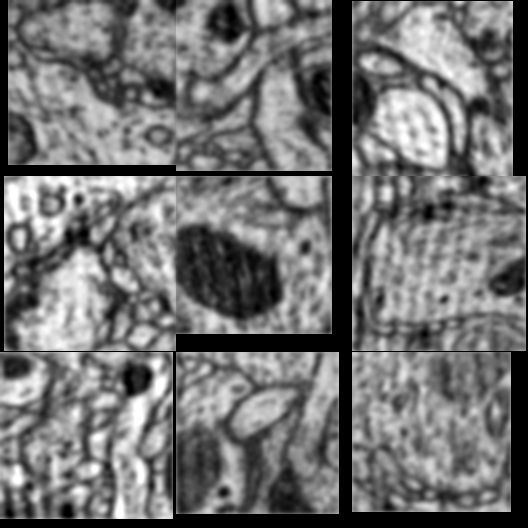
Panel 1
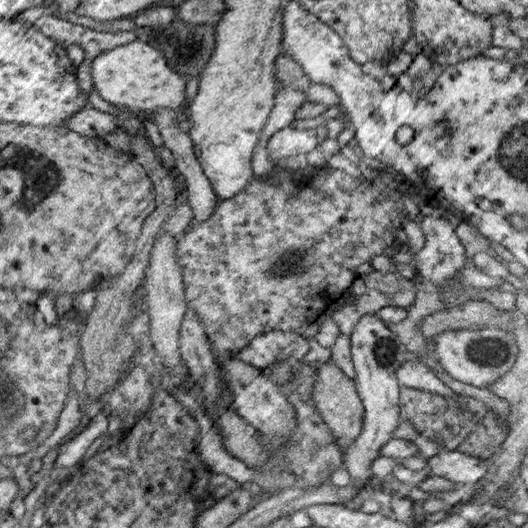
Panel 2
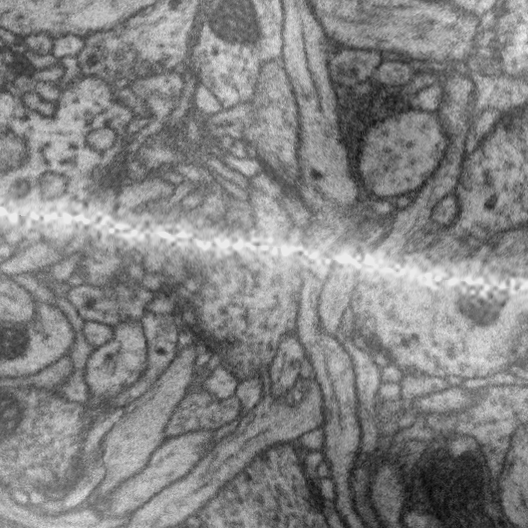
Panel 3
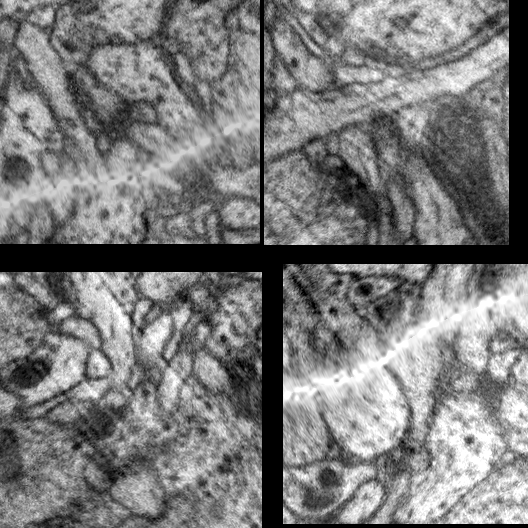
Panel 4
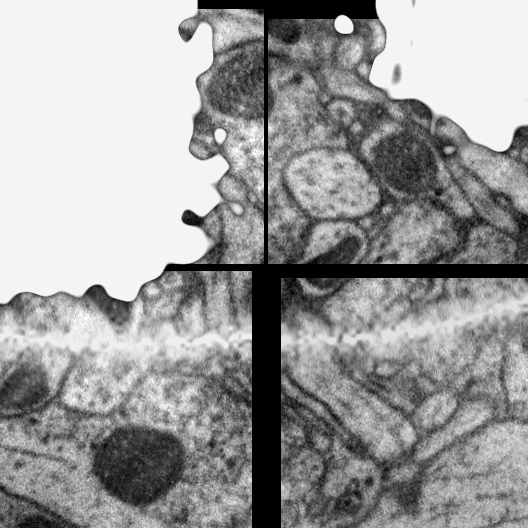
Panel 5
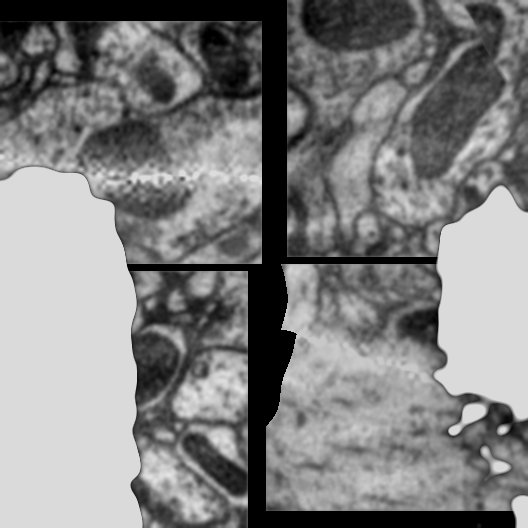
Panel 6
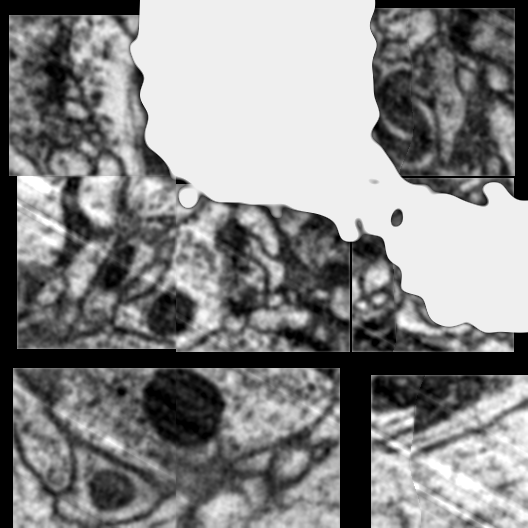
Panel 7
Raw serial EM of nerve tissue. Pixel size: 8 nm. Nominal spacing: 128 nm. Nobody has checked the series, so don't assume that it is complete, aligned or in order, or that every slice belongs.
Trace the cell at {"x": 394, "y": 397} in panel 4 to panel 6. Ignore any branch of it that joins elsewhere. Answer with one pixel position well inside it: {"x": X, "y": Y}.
{"x": 223, "y": 384}

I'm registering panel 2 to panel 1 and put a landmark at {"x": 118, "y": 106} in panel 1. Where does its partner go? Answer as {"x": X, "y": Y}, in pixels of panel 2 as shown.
{"x": 415, "y": 93}

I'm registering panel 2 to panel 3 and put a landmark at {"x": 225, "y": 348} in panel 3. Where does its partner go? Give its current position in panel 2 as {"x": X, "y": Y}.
{"x": 279, "y": 306}

